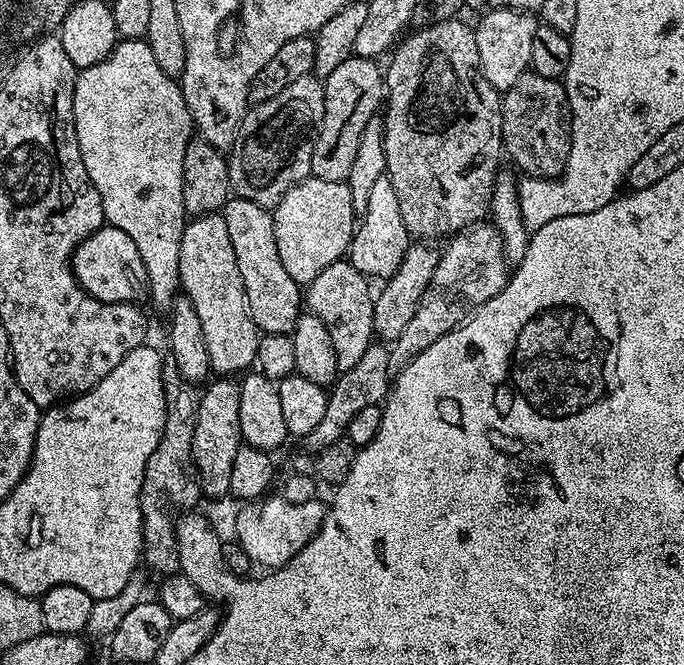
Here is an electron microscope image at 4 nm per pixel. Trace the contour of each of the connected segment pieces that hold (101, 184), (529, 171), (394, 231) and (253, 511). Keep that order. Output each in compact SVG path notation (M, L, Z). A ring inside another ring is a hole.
M120 40L102 62L77 71L74 126L86 174L90 174L90 182L94 182L94 190L98 190L102 198L105 221L111 227L130 234L134 246L138 246L138 254L142 254L142 262L146 266L147 299L152 300L156 308L171 309L181 291L178 250L182 250L186 223L182 202L182 158L186 158L186 146L194 138L190 110L179 83L154 62L147 40Z
M526 71L510 90L503 93L502 103L502 138L504 139L503 151L525 172L525 177L537 180L554 180L564 172L566 162L570 158L572 145L572 111L568 105L568 95L563 83L554 78L542 78L542 74Z
M382 175L370 190L370 202L366 202L362 223L352 234L346 259L363 276L387 278L398 270L398 266L402 266L409 243L410 237L402 222L402 210L398 210L398 194L394 194L394 186L388 181L387 175Z
M269 495L261 499L259 503L248 502L236 516L235 539L250 554L250 558L261 569L271 570L286 566L318 534L318 530L324 521L325 505L319 499L310 502L290 502L284 499L283 495ZM260 507L260 508L259 508Z

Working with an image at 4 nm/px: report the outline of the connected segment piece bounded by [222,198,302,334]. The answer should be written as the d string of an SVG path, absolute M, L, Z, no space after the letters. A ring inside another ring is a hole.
M232 198L224 205L222 215L234 245L234 258L238 258L238 274L242 274L250 318L261 333L291 334L302 314L302 288L282 266L278 242L274 242L272 212L258 206L258 202Z

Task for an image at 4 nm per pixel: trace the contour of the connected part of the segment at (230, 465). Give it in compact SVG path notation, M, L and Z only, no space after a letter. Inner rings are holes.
M216 378L203 391L198 396L200 405L194 426L194 446L192 447L192 457L196 463L196 478L200 481L200 490L205 497L227 497L230 493L230 470L234 470L234 454L238 454L238 450L242 447L238 426L240 386L235 379Z

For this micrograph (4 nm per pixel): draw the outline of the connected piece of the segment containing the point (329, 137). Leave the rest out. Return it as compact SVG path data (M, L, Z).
M353 54L323 81L324 113L312 155L312 176L315 179L347 181L350 166L354 166L354 154L358 154L358 142L362 142L366 126L381 111L386 100L386 76L381 65L379 68L376 64L379 63L375 59Z

